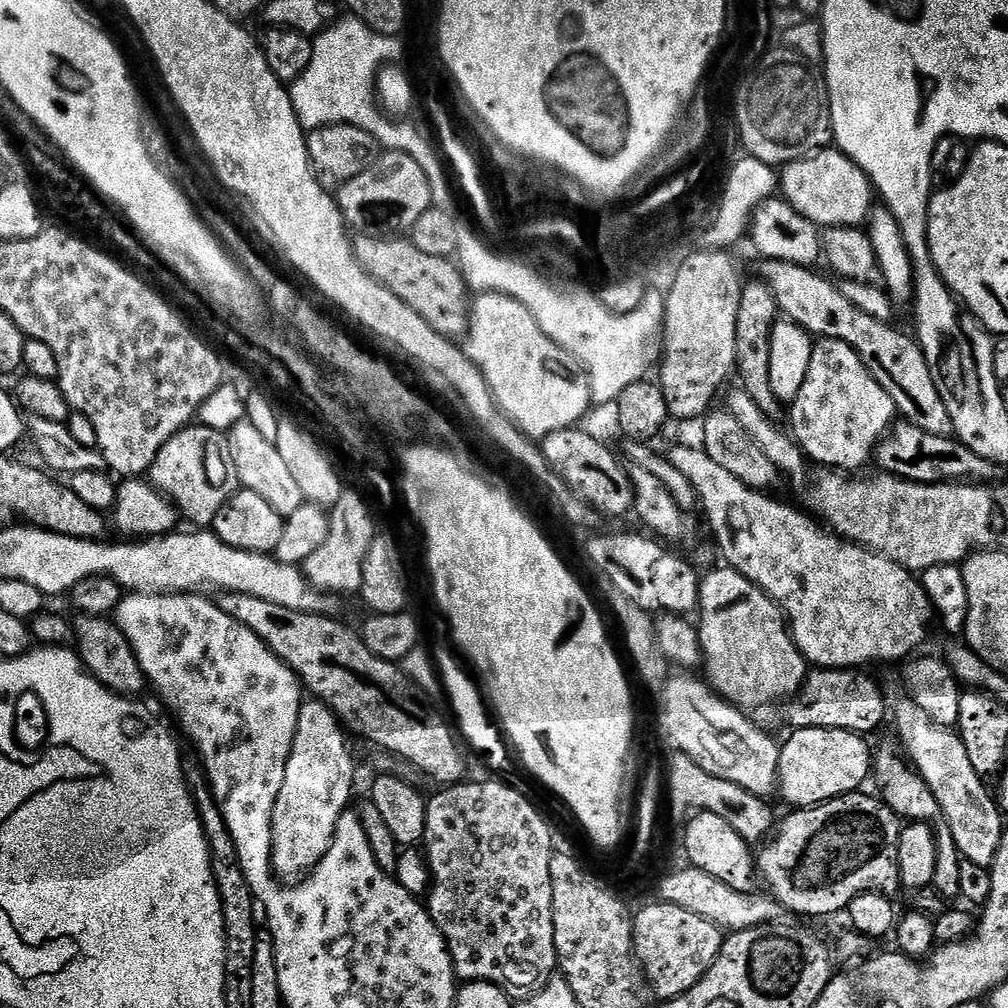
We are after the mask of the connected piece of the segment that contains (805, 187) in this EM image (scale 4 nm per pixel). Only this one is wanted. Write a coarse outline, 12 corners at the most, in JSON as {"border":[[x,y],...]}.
{"border":[[845,152],[783,165],[778,188],[821,230],[867,225],[872,181]]}

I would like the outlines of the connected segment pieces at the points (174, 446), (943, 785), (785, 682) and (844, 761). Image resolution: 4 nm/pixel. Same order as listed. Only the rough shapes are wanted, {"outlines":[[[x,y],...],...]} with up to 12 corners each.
{"outlines":[[[183,428],[150,469],[192,526],[238,490],[223,432]],[[883,681],[913,769],[961,857],[991,869],[1005,817],[962,738]],[[700,581],[702,668],[745,714],[791,701],[806,661],[754,582]],[[795,729],[778,796],[815,808],[859,792],[874,752],[845,729]]]}

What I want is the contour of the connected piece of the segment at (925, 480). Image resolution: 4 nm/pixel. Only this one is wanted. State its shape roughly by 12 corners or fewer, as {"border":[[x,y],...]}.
{"border":[[900,422],[885,473],[919,484],[992,482],[997,465],[952,436]]}

